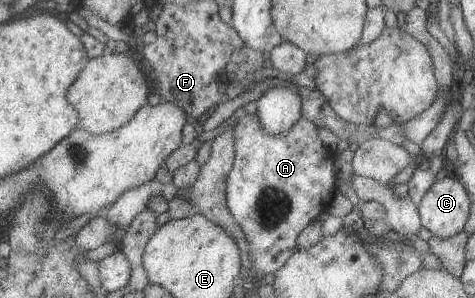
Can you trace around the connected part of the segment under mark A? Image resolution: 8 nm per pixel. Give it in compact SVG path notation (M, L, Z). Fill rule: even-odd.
M256 112L255 116L246 115L237 121L235 126L235 159L233 162L232 170L228 173L226 179L226 192L227 192L227 207L233 214L235 221L242 227L245 237L247 238L250 256L251 266L247 271L246 277L252 277L257 280L256 274L263 272L264 275L268 273L275 273L280 270L284 263L290 258L290 255L297 249L297 238L300 232L306 228L312 221L314 221L320 213L327 209L327 204L332 200L332 191L338 186L338 178L336 175L335 160L337 153L334 153L331 149L325 146L322 141L322 137L318 134L317 126L307 118L302 117L292 128L282 136L270 136L267 131L261 125L259 116Z

